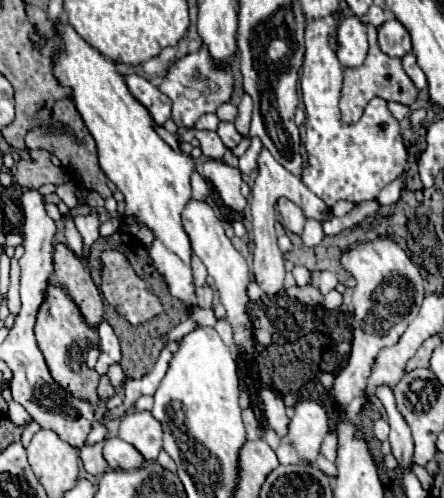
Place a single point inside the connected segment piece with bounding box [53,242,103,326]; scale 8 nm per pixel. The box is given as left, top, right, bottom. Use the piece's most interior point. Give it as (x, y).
(70, 272)

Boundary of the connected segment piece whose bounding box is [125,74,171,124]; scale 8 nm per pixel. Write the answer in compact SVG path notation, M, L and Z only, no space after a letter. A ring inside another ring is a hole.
M139 74L125 76L125 82L131 94L151 112L155 124L163 124L171 116L171 100L157 86L153 86L147 78Z

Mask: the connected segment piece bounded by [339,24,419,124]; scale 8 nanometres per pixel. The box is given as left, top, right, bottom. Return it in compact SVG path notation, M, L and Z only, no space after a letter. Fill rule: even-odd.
M367 24L367 34L369 34L369 54L365 62L359 68L345 68L343 76L343 88L341 88L341 98L339 98L339 110L341 110L341 120L343 124L355 124L361 116L365 106L369 104L371 98L379 96L387 102L401 102L401 104L415 104L419 90L415 88L413 80L403 72L401 58L391 58L381 52L377 44L377 28L373 24Z

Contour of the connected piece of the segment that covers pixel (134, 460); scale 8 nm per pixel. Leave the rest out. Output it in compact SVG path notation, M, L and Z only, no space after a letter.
M119 438L105 440L103 458L107 460L109 468L133 470L133 468L139 468L143 464L143 456L139 456L139 452L131 444L127 444L127 442L119 440Z

